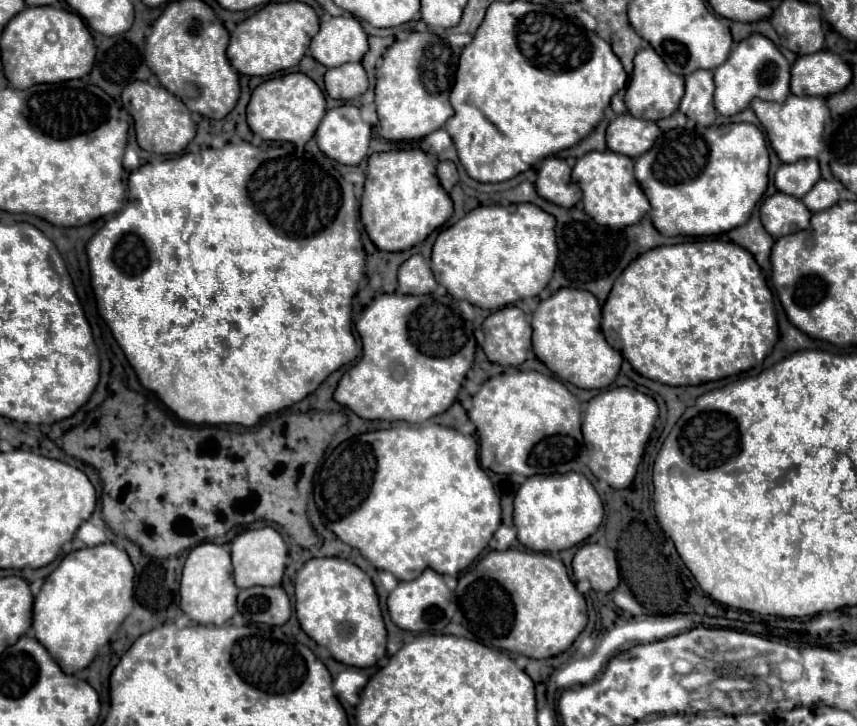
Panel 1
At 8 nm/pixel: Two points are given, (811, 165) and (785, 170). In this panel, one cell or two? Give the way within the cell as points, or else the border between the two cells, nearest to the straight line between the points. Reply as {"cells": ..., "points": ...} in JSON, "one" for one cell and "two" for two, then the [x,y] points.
{"cells":"one","points":[[800,173]]}

